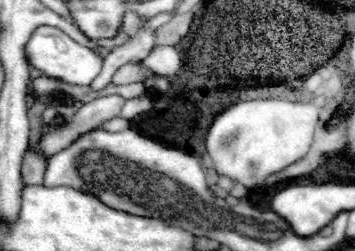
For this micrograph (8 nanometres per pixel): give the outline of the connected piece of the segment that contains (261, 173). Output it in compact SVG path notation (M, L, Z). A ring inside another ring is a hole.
M280 98L236 102L216 116L206 136L206 150L214 160L218 174L224 174L246 188L264 186L264 180L294 164L308 154L312 134L318 124L314 104L290 102Z

